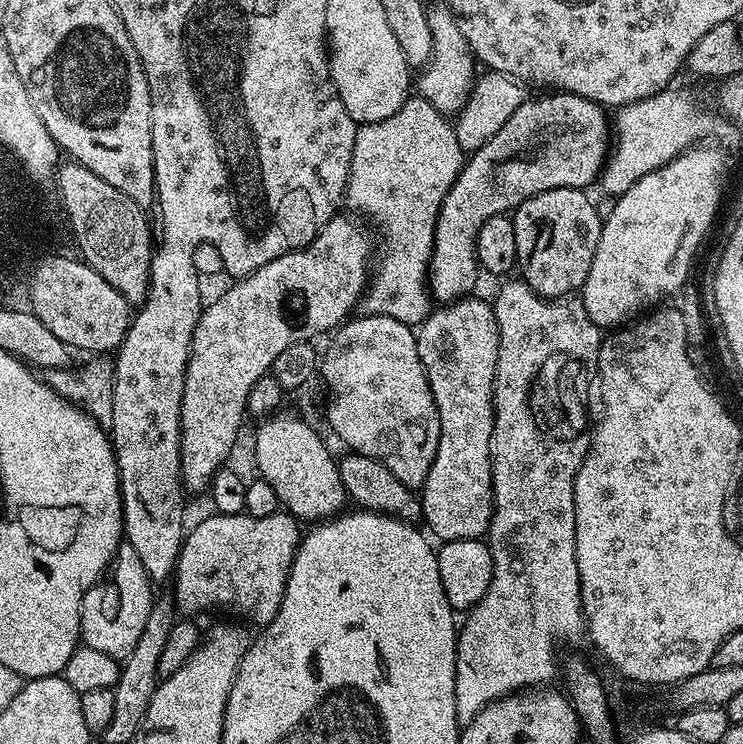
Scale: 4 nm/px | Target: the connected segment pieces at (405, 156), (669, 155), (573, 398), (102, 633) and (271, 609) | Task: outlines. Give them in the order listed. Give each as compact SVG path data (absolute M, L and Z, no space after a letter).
M419 94L409 95L408 99L404 101L404 105L394 114L390 114L390 118L382 118L382 122L370 122L369 124L359 125L356 129L356 137L354 138L354 150L350 158L350 170L348 171L348 191L346 193L346 204L353 208L353 213L361 212L366 219L372 220L374 227L380 231L380 244L378 240L378 256L380 252L380 261L375 261L374 271L371 273L370 279L366 285L366 291L362 297L363 311L370 316L385 316L386 318L394 318L398 322L409 326L418 326L423 320L428 317L431 311L432 303L430 297L430 285L428 283L428 273L431 269L432 254L433 254L433 240L436 234L437 218L441 212L442 202L449 193L450 186L456 181L458 173L463 168L464 153L461 147L458 146L457 134L455 127L451 121L441 112L437 111L435 107L428 100L424 99Z
M672 91L655 92L650 98L623 105L614 116L614 147L598 177L598 184L609 197L620 197L646 173L666 166L675 156L699 145L703 136L711 134L711 114L703 112L686 93Z
M523 278L505 279L501 283L496 299L491 301L494 318L498 322L500 345L498 346L498 362L496 363L496 385L492 395L492 403L496 406L494 430L490 441L492 455L492 520L488 523L486 543L492 555L492 581L486 594L467 613L462 620L456 638L456 722L463 726L476 717L485 706L501 700L503 696L511 696L521 690L533 686L544 686L556 672L556 640L566 636L576 636L585 631L584 607L580 604L580 575L578 574L578 558L576 557L576 531L574 530L574 478L580 469L580 463L588 452L590 420L588 424L588 387L593 387L596 363L600 357L602 330L586 314L584 301L580 298L562 300L545 300L529 286Z
M127 542L116 549L110 571L99 582L89 588L80 607L80 640L83 647L102 650L116 660L123 662L138 646L142 630L150 618L154 603L152 596L154 582L142 566L142 558Z
M287 511L272 512L269 516L221 516L211 514L196 529L185 535L180 545L180 559L176 562L174 581L174 604L181 613L192 614L195 608L217 608L220 612L229 612L229 617L245 616L259 626L266 626L278 614L280 603L286 590L288 572L292 568L292 560L296 557L296 549L302 539L301 525L295 516Z

